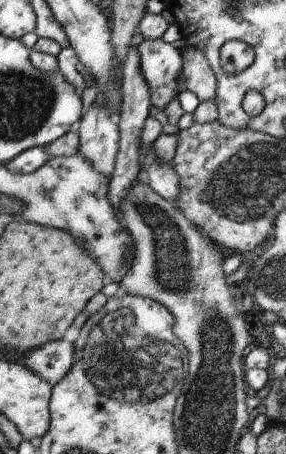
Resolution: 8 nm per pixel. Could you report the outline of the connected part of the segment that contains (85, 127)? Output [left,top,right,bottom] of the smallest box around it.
[77,102,120,177]

